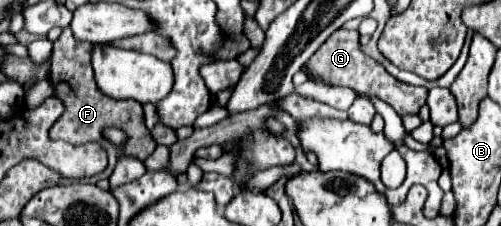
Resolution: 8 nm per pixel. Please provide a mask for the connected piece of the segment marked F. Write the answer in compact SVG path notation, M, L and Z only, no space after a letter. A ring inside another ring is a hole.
M67 26L67 28L63 28L61 36L55 40L53 52L51 52L51 84L57 92L57 98L61 102L65 102L65 116L61 116L51 126L49 138L51 140L65 140L65 142L71 142L75 146L95 140L109 154L109 166L101 174L85 178L83 182L87 182L87 184L95 184L101 178L109 178L115 164L117 164L117 154L125 154L125 156L133 156L137 160L145 160L155 150L155 142L153 142L149 130L145 128L145 116L143 116L141 104L113 100L97 88L93 68L91 68L91 48L93 48L93 44L75 40L71 28ZM105 128L121 128L129 136L129 150L125 150L125 152L115 150L115 146L109 144L105 140L105 136L101 134Z

